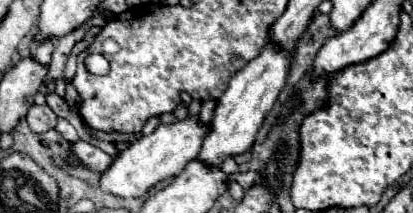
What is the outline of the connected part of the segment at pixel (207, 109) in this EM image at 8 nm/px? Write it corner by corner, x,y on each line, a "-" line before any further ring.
215,98
205,100
205,102
203,102
203,106
201,106
201,112
199,112
199,118
201,118
201,120
207,124
207,122
213,118
215,108
217,108
217,100
215,100

